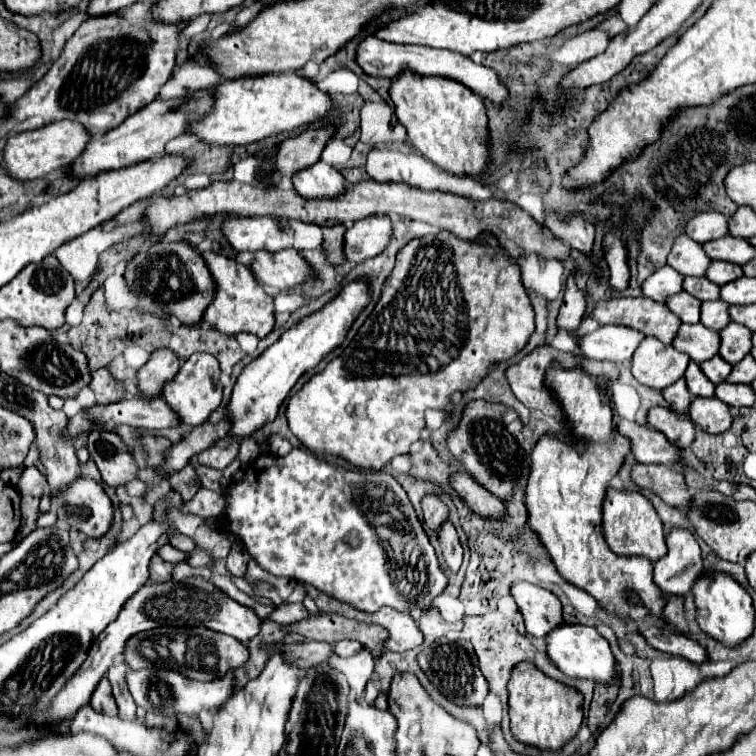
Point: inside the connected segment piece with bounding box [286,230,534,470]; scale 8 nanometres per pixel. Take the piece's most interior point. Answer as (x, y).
(450, 310)

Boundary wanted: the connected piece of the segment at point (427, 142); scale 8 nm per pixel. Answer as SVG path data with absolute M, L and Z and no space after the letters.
M402 70L402 74L398 74L398 78L390 86L390 98L394 102L398 122L406 128L408 140L424 158L432 160L436 166L452 174L480 174L484 170L488 160L488 118L482 98L476 96L470 88L456 80L438 76L418 76L410 70Z

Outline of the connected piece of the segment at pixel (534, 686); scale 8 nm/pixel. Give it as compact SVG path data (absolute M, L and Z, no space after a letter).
M522 662L514 668L508 684L508 694L510 730L518 742L526 746L536 746L538 750L558 752L568 740L578 734L584 718L582 694L574 688L554 682L552 678L546 678L536 666L530 666L530 662Z

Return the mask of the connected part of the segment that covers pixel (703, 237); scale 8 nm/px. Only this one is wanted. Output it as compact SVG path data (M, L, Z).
M700 212L686 222L684 234L698 244L726 236L726 216L718 212Z

